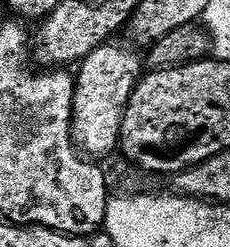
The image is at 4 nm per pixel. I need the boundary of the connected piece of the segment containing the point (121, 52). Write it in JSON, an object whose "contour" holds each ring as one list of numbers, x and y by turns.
{"contour":[[117,41,106,43,105,46,92,51,86,59,81,60,75,71,73,85,73,141,86,156,109,155,112,151,118,150,125,110,131,93,137,88,137,83,142,77,140,57,131,48,120,47]]}

